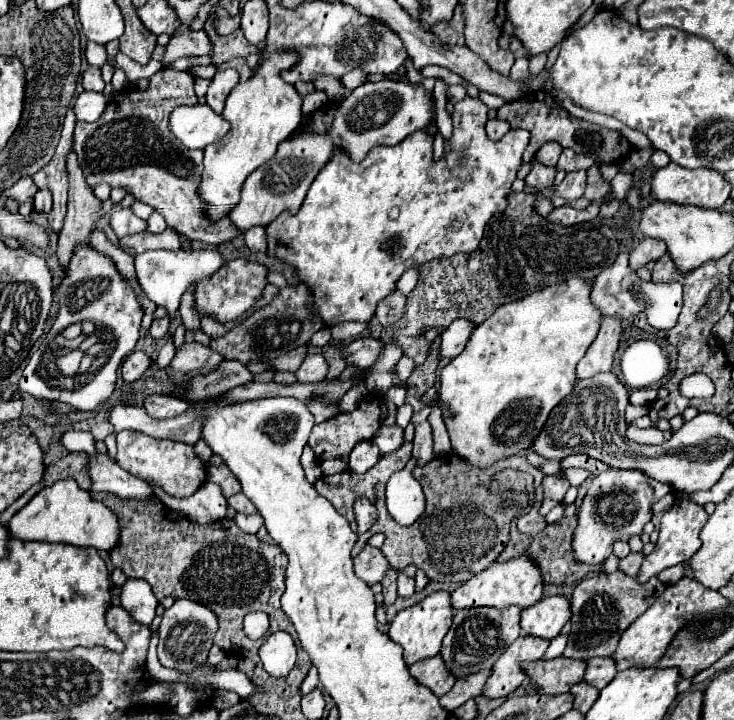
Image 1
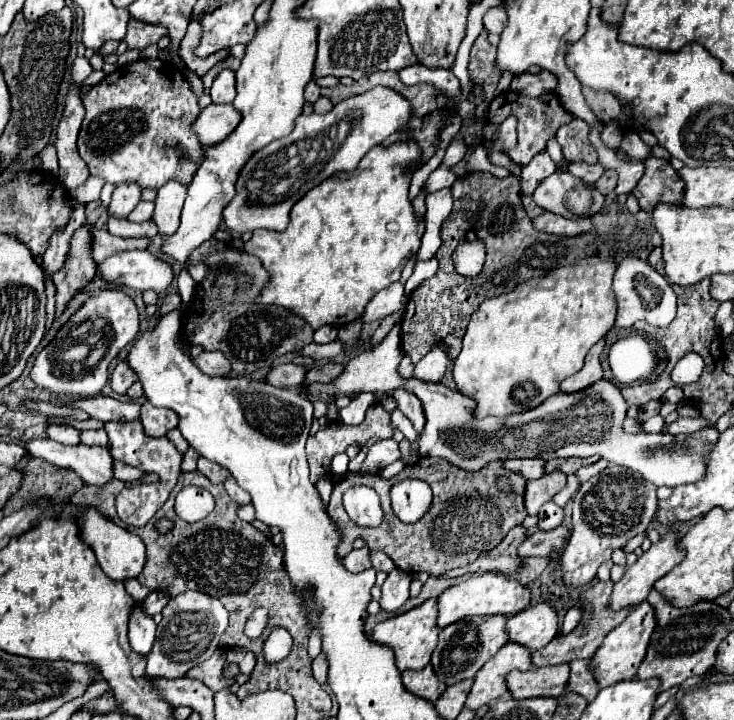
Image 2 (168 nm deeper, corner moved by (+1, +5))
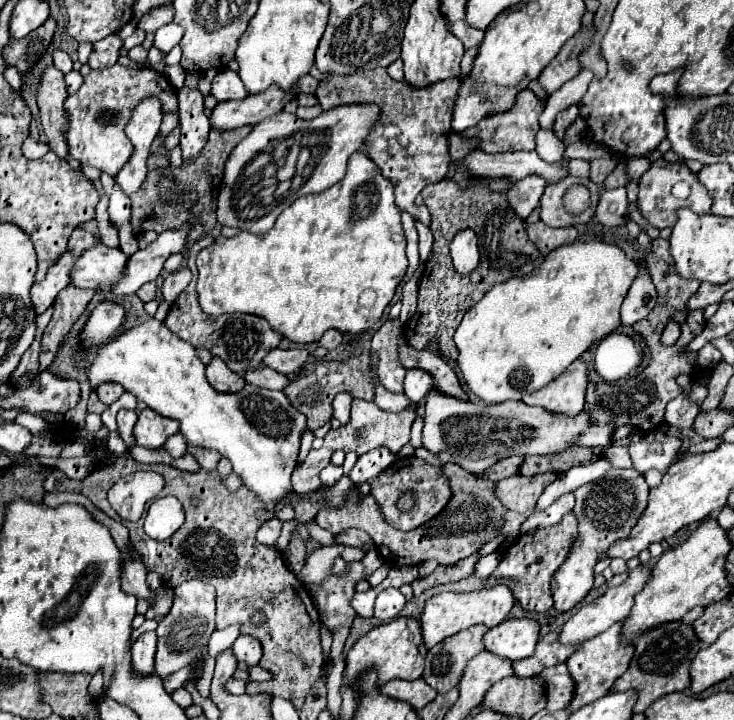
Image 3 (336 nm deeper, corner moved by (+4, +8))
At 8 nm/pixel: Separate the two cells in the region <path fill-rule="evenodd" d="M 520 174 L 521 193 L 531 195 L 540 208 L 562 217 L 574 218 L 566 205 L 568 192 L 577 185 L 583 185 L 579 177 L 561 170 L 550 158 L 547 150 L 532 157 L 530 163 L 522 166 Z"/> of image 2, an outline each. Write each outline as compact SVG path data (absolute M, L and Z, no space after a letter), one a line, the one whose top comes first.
M547 150L532 157L528 165L522 166L522 174L520 174L519 178L521 193L527 195L533 194L540 181L552 175L558 168L553 159L550 158Z
M558 168L552 175L540 181L531 196L543 210L562 215L562 217L574 218L575 214L568 209L566 199L568 192L577 185L583 185L579 177Z

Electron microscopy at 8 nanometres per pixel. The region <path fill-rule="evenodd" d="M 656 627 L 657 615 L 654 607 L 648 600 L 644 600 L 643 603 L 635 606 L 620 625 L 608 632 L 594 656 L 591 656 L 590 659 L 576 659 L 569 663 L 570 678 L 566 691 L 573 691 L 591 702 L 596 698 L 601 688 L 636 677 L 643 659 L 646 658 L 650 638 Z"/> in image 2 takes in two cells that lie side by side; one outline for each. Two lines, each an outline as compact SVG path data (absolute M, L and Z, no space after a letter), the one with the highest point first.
M644 600L643 603L635 606L633 611L626 616L626 619L620 625L608 632L596 654L590 658L590 668L594 672L601 688L636 677L643 659L646 658L650 638L654 634L656 627L657 615L654 607L648 600Z
M576 659L569 663L569 667L570 678L566 691L573 691L591 702L601 691L601 687L590 668L590 659Z

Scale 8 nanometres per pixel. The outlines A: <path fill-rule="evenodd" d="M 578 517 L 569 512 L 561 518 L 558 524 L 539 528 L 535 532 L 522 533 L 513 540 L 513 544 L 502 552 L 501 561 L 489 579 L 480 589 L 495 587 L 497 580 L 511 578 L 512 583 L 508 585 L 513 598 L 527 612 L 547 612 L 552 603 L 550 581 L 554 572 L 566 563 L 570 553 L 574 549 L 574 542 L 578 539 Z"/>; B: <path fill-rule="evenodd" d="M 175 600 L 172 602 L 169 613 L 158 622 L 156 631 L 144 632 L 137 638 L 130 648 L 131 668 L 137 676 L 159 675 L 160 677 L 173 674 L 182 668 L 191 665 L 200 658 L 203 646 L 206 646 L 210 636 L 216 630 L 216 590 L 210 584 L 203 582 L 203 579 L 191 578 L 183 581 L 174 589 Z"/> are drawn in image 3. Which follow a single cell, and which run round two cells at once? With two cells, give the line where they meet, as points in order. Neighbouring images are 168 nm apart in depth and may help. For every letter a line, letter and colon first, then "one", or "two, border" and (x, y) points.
A: one
B: two, border (156, 631), (157, 642), (154, 653), (154, 669), (156, 674)

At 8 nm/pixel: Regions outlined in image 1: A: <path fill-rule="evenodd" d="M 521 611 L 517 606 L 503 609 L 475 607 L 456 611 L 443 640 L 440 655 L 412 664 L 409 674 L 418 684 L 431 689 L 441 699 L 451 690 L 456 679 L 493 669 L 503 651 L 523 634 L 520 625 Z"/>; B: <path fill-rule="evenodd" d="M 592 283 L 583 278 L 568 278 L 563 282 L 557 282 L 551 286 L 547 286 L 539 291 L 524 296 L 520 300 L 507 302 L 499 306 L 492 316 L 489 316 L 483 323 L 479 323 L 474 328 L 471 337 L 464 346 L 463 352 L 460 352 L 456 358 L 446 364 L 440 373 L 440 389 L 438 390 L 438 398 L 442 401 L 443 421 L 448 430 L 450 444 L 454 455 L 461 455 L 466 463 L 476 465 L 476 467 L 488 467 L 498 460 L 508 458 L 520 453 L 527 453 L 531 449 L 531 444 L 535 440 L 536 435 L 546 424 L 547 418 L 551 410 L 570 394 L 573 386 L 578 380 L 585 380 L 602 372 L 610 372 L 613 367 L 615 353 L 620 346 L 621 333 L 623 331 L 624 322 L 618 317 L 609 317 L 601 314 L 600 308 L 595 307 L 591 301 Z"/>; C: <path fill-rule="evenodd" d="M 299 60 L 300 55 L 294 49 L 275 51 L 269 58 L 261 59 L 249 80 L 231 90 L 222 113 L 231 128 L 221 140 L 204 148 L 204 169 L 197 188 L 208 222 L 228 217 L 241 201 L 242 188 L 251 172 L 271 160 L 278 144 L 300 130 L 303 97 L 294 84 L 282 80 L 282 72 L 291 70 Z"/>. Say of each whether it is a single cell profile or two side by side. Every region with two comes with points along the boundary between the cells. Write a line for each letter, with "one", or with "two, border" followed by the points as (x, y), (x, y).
A: two, border (440, 655), (444, 667), (455, 679)
B: two, border (603, 317), (598, 332), (575, 366), (576, 380)
C: one

